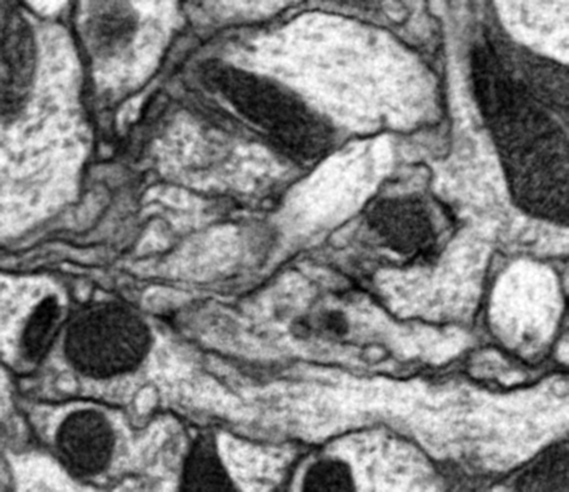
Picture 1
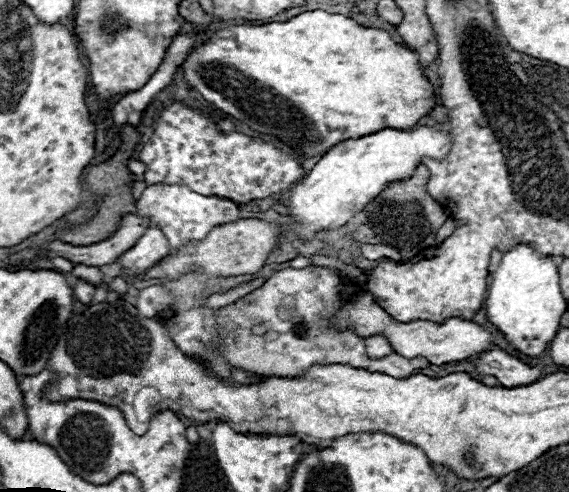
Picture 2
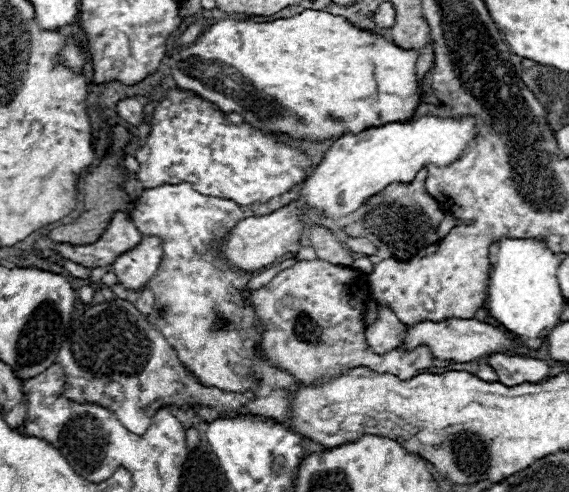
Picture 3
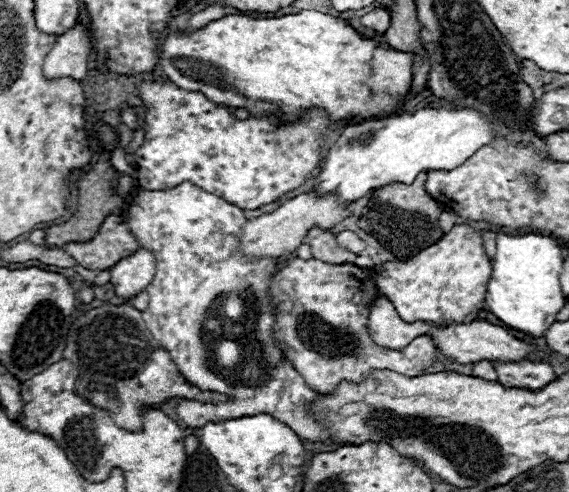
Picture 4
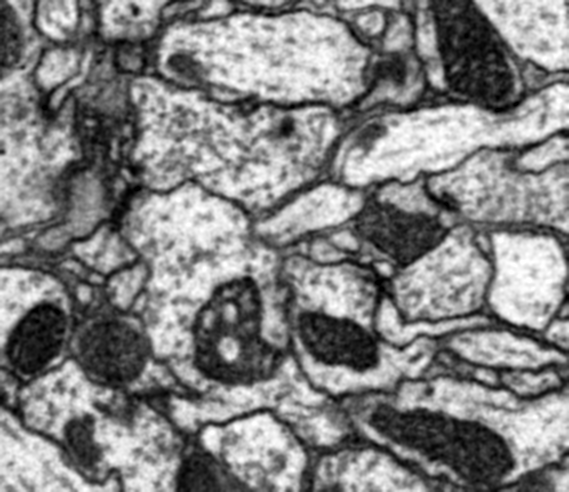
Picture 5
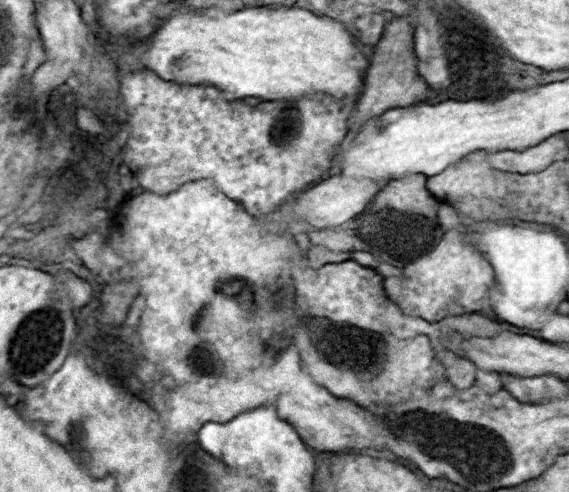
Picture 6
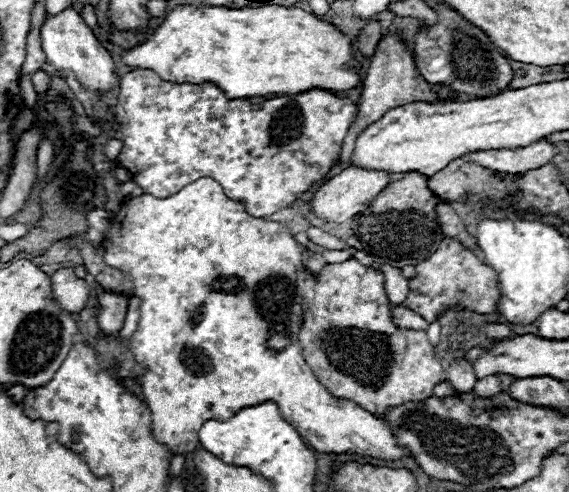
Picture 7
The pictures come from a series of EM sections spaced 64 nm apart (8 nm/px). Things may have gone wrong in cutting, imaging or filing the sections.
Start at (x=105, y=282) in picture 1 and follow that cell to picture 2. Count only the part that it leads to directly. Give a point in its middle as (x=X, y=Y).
(x=89, y=273)

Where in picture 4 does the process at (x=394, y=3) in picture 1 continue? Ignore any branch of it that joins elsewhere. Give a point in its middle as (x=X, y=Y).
(x=380, y=20)

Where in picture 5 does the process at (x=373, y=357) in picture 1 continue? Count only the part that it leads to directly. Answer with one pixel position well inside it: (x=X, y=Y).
(x=388, y=322)

